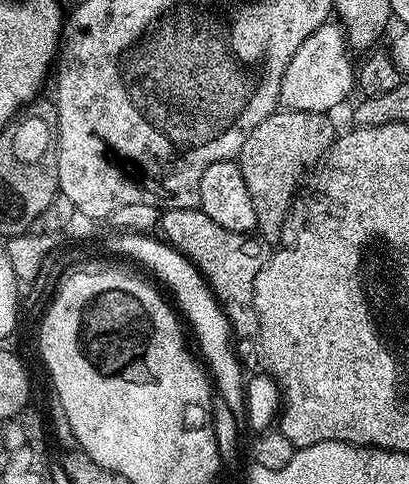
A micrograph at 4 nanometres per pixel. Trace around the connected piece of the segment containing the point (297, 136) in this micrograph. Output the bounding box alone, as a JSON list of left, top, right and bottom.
[237,110,337,246]

